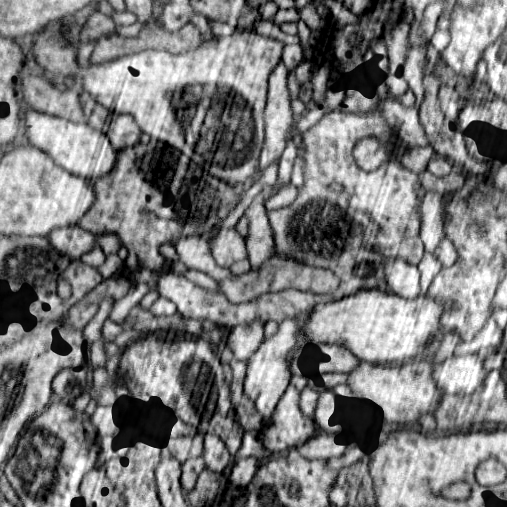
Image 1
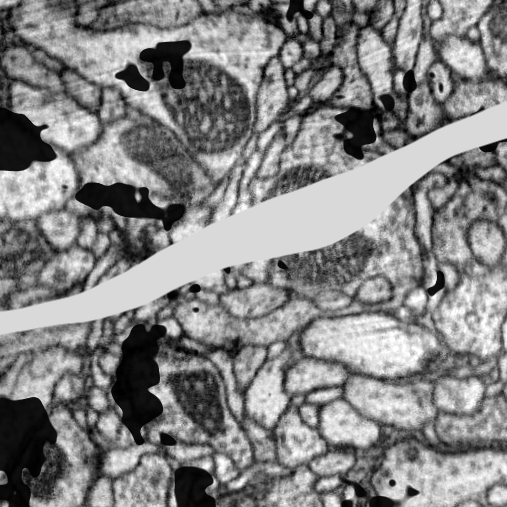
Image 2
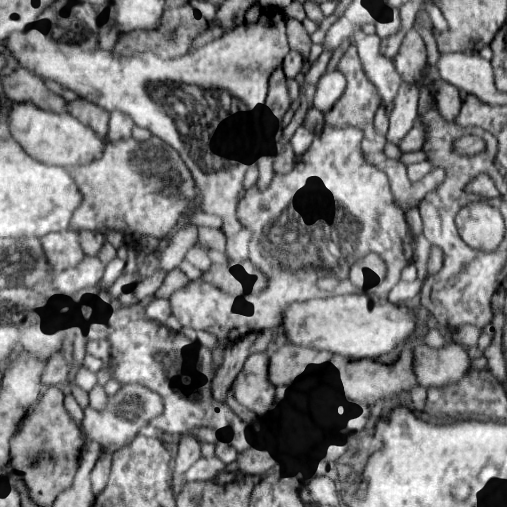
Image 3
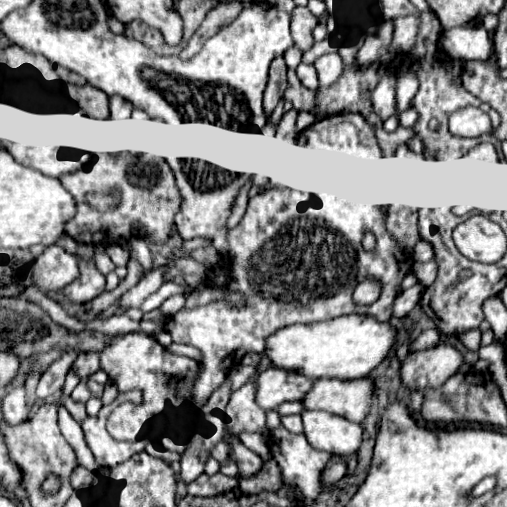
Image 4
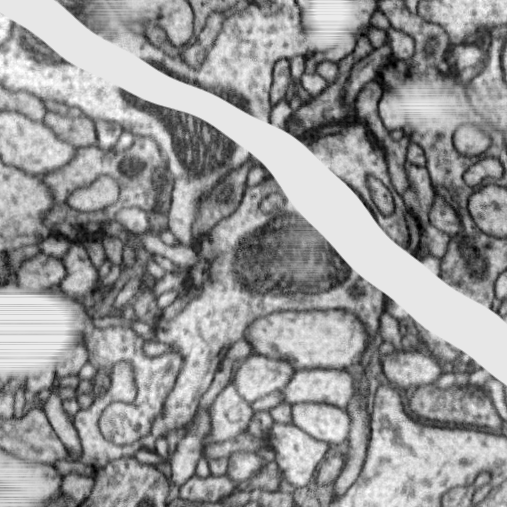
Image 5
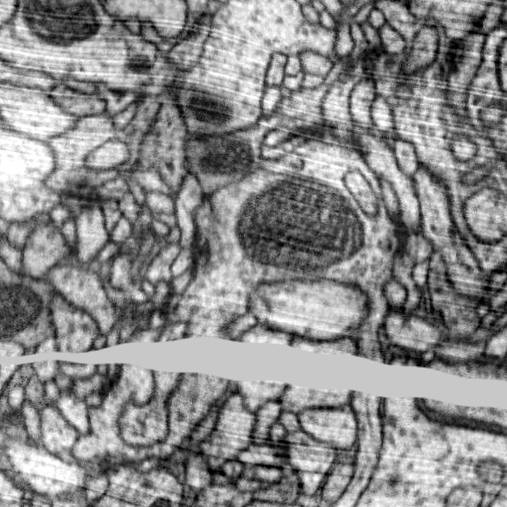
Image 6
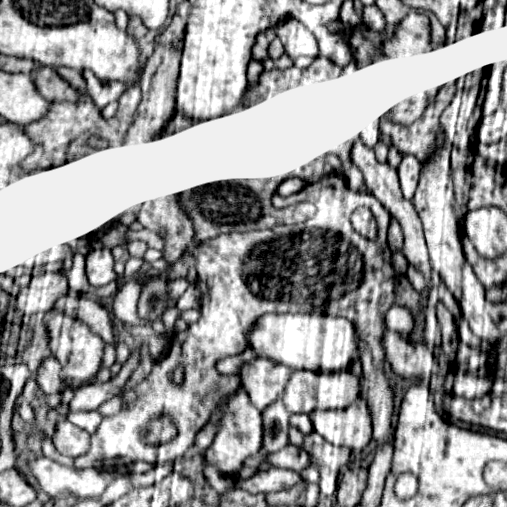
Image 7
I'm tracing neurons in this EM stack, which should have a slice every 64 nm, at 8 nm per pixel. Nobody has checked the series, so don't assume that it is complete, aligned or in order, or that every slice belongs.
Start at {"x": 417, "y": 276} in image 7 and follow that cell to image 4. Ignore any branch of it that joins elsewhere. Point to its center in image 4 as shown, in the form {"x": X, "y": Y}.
{"x": 427, "y": 271}

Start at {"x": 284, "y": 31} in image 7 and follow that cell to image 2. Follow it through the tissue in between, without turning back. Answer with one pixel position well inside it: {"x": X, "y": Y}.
{"x": 330, "y": 83}

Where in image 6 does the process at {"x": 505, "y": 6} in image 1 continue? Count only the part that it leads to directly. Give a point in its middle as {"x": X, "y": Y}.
{"x": 459, "y": 1}

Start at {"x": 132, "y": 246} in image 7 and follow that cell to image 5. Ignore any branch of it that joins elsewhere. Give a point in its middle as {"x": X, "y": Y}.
{"x": 114, "y": 248}

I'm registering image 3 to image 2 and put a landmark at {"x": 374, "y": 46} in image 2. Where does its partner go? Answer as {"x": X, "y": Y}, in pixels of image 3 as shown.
{"x": 378, "y": 55}

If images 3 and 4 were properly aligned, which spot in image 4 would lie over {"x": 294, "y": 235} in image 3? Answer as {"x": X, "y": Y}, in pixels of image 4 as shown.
{"x": 291, "y": 260}

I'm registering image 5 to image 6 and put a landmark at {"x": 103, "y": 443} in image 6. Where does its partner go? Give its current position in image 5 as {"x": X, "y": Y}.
{"x": 92, "y": 446}

